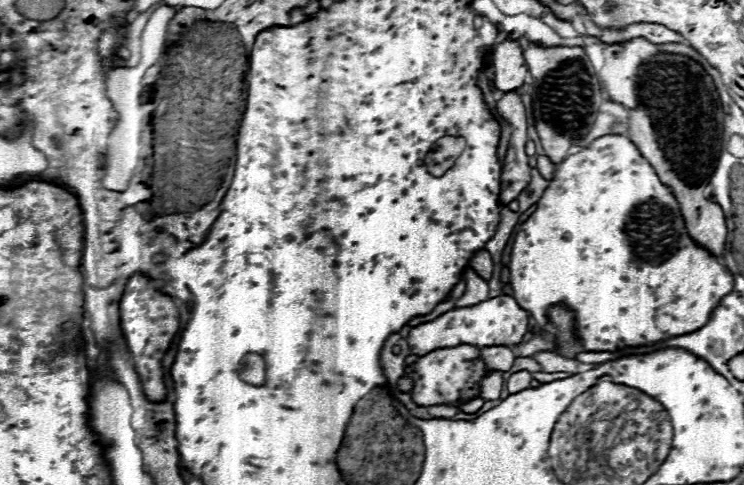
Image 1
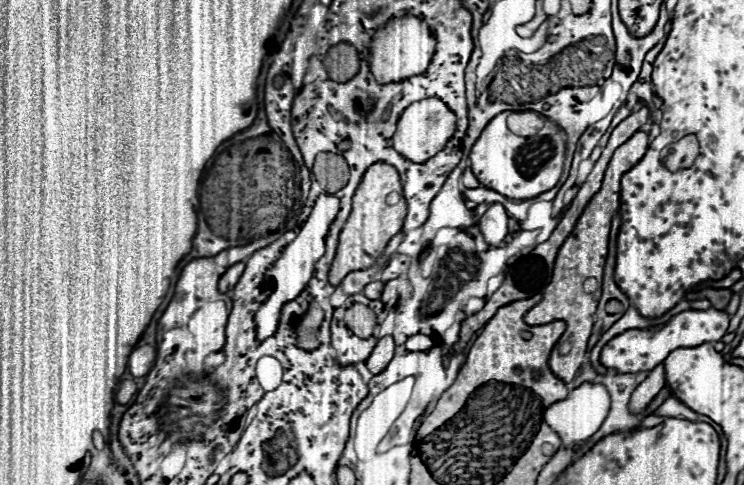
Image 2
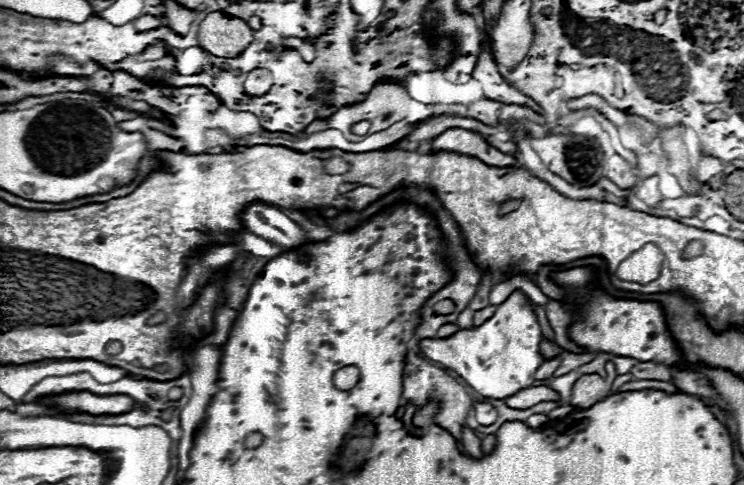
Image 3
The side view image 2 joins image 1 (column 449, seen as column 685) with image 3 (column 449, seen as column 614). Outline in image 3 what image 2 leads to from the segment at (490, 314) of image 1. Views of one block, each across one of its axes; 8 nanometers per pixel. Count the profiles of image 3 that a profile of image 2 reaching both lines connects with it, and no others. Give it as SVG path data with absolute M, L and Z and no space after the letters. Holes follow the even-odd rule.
M516 290L498 304L494 316L484 324L458 330L448 338L426 338L420 342L420 350L428 360L434 360L462 376L480 396L502 400L534 384L534 372L544 362L538 352L540 340L542 332L532 306L526 302L526 296Z

